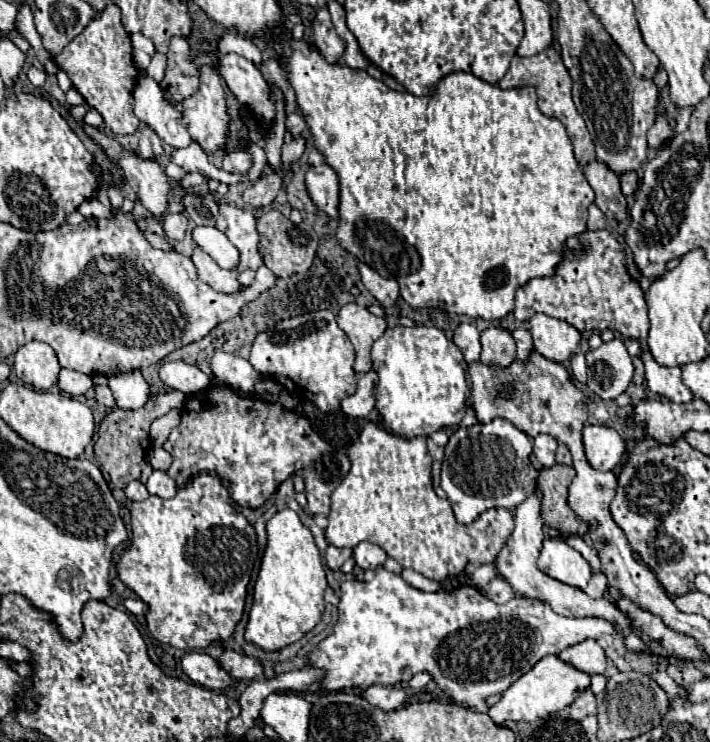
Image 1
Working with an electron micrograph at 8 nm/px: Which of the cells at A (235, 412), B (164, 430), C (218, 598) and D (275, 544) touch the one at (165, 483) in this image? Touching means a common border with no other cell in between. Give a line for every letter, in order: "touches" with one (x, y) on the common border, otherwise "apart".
A: touches (172, 479)
B: apart
C: touches (163, 497)
D: apart

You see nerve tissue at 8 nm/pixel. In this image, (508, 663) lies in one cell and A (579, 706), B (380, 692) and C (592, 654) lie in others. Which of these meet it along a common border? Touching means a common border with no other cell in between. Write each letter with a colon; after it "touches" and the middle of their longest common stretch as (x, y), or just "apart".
A: apart
B: touches (383, 685)
C: touches (575, 644)

